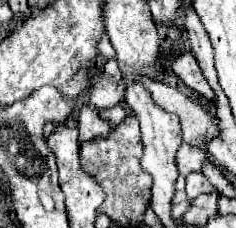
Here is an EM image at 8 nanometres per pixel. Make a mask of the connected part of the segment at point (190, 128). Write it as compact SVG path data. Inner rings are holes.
M141 76L141 82L157 106L179 116L183 138L189 140L191 146L201 146L219 134L217 120L215 116L211 116L211 112L205 106L177 92L177 88L165 86L147 76Z

